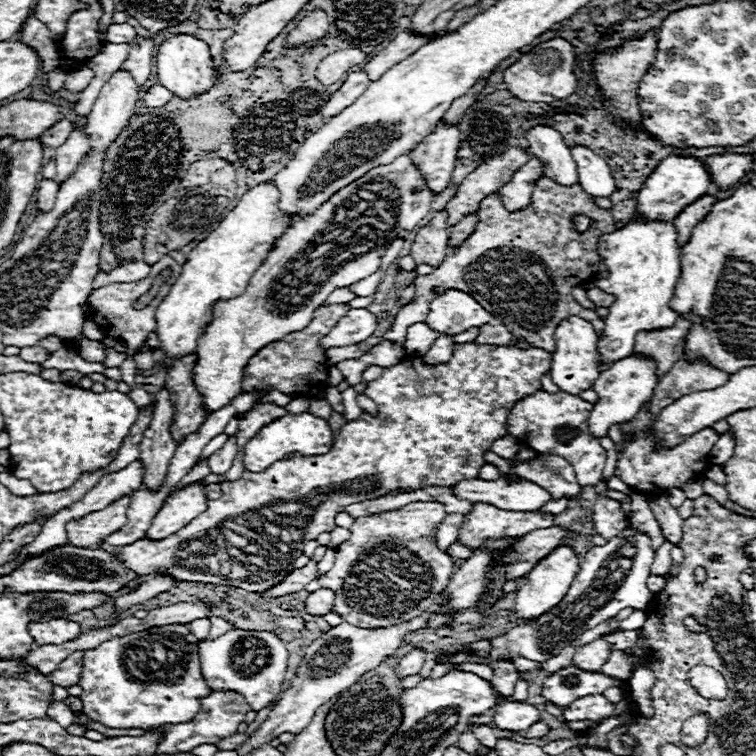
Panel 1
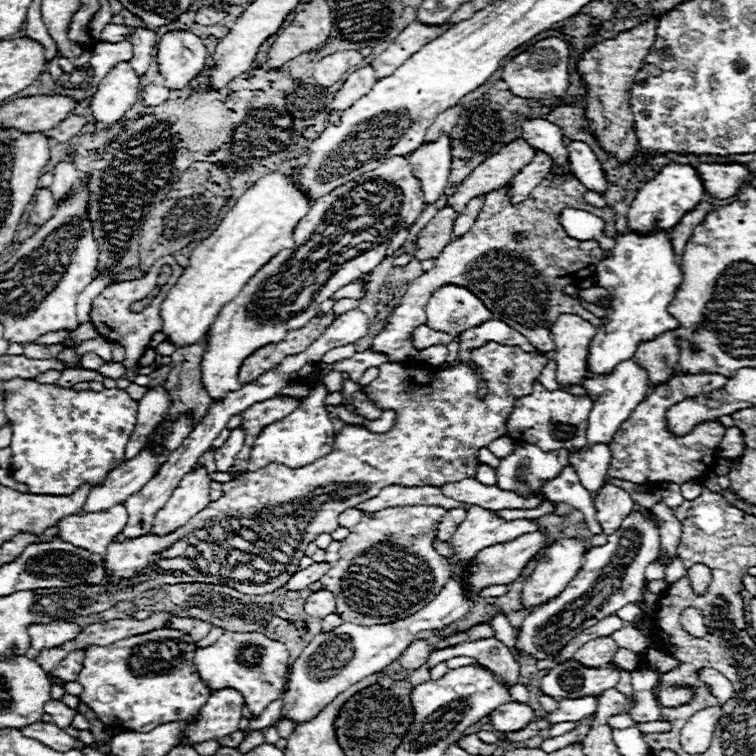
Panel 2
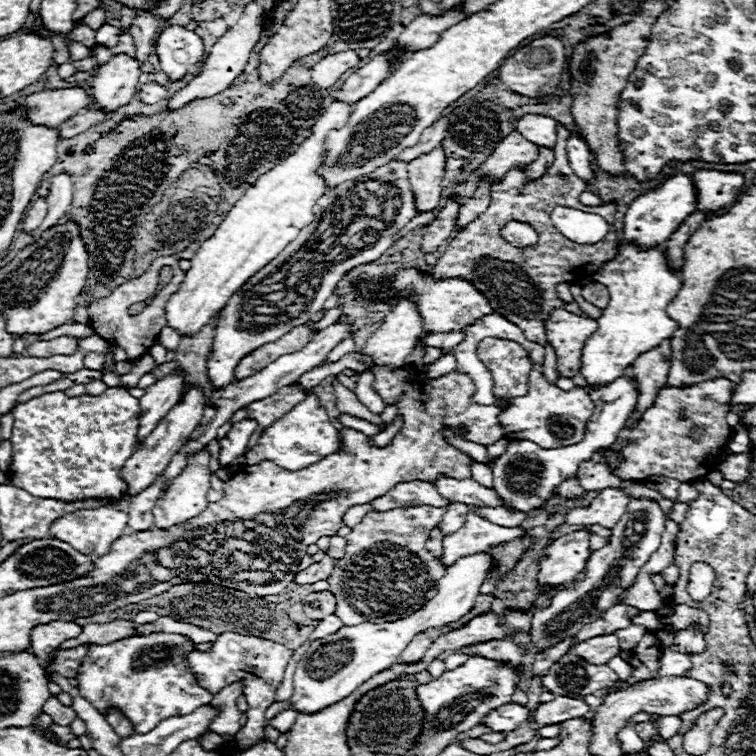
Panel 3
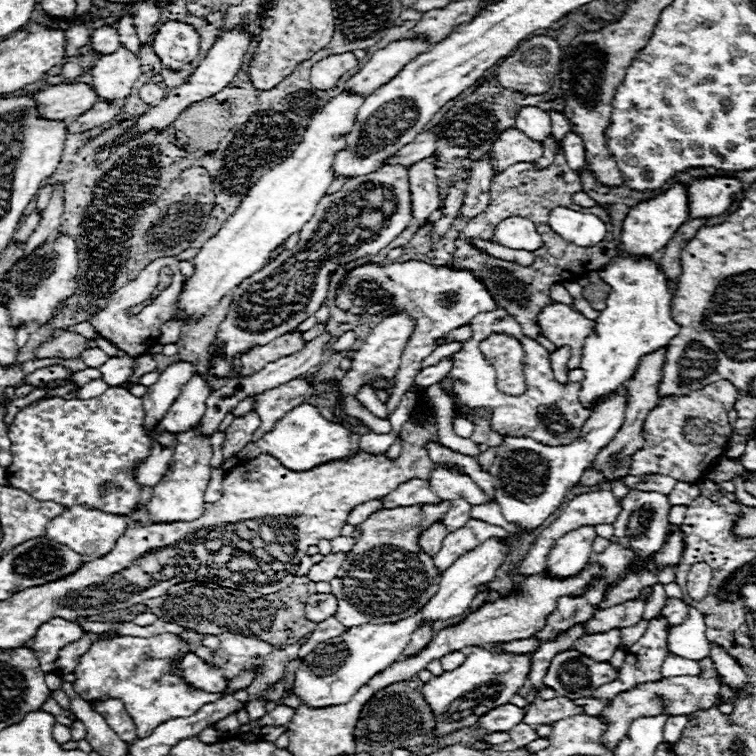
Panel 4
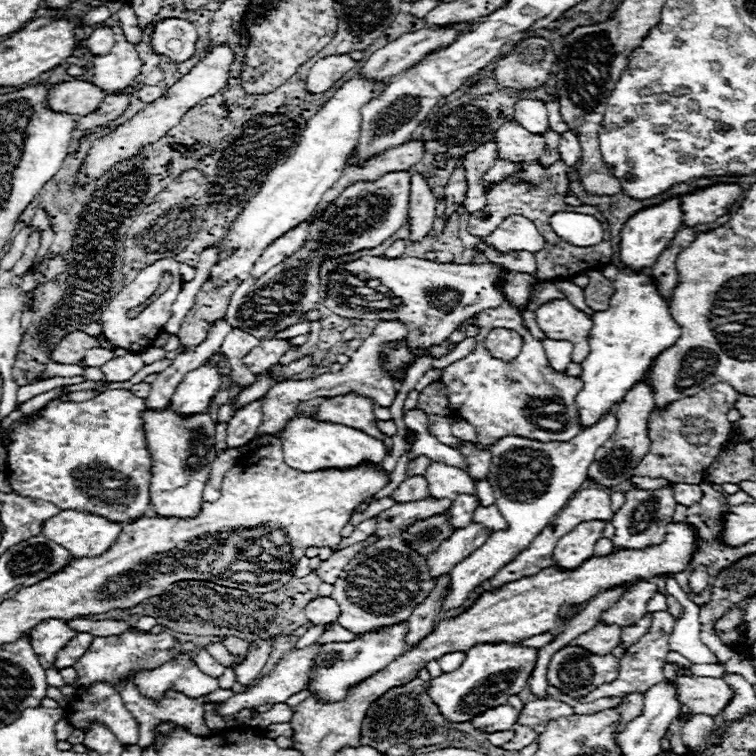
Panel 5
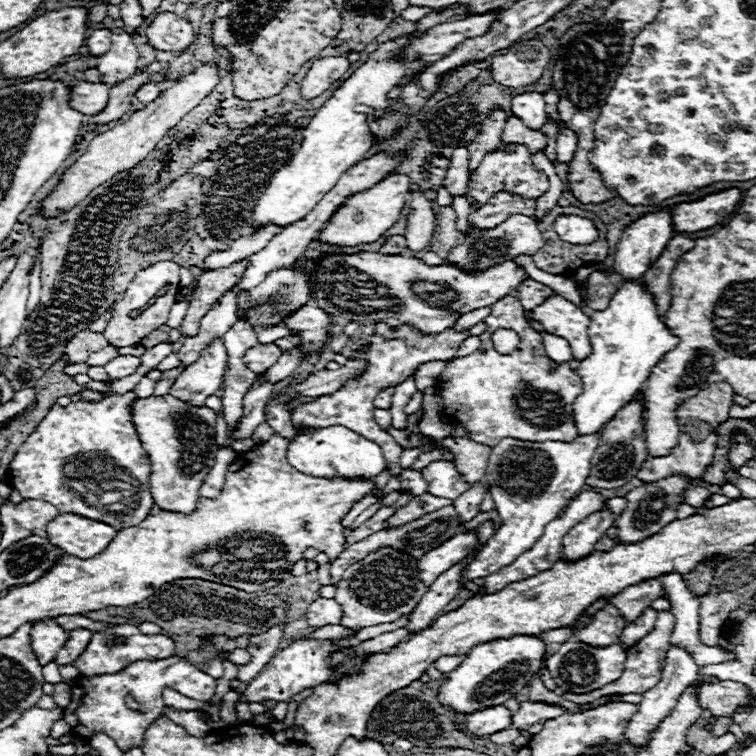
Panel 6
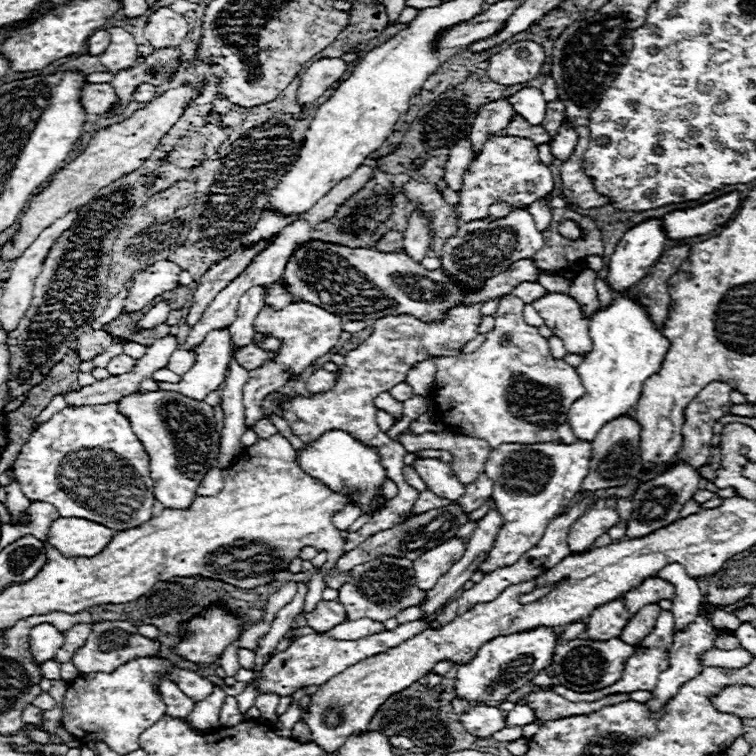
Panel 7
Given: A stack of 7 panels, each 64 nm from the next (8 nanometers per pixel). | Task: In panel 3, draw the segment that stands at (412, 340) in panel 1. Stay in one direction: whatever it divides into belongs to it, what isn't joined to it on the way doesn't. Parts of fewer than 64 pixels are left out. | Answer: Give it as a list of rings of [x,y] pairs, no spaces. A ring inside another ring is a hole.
[[[448,332],[448,334],[428,334],[424,338],[426,346],[432,346],[432,348],[444,348],[444,350],[450,350],[454,348],[460,340],[462,340],[464,332]]]

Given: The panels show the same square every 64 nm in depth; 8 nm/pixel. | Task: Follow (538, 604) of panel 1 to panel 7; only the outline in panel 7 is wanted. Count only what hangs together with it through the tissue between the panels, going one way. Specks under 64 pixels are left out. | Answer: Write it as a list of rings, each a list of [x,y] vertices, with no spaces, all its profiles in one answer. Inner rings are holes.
[[[616,496],[612,498],[598,498],[594,502],[594,506],[582,514],[582,518],[578,518],[568,534],[568,544],[572,554],[580,554],[590,550],[592,542],[602,536],[604,532],[608,532],[616,522],[620,522],[618,518],[618,510],[616,510]]]

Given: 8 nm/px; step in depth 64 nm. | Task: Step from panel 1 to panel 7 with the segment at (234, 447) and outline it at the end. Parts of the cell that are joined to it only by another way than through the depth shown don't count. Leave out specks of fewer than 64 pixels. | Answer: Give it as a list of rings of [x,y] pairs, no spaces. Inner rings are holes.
[[[292,302],[290,306],[284,306],[282,310],[264,306],[254,320],[254,330],[256,330],[256,334],[268,334],[272,338],[278,338],[282,342],[282,346],[278,350],[274,350],[276,356],[270,362],[260,366],[258,370],[250,370],[250,378],[244,386],[244,406],[246,406],[246,424],[248,426],[256,424],[262,418],[260,404],[270,392],[284,386],[288,380],[300,376],[314,360],[328,354],[336,346],[336,342],[342,334],[342,320],[336,314],[330,314],[310,302]]]

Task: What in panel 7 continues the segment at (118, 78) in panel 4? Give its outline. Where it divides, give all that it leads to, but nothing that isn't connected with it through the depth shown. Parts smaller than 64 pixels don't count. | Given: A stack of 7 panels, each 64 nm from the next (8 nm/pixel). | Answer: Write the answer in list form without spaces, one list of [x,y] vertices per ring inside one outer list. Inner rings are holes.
[[[112,26],[110,28],[110,46],[100,56],[100,62],[112,72],[126,70],[126,68],[134,66],[134,62],[138,58],[138,50],[136,48],[138,46],[136,46],[134,36],[130,32],[126,32],[120,26]]]

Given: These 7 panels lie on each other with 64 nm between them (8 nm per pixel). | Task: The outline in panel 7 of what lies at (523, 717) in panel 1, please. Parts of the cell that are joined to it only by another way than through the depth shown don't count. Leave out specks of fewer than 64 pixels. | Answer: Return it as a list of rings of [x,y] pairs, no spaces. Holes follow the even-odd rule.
[[[474,706],[468,712],[460,714],[460,722],[470,734],[478,734],[478,738],[488,738],[494,732],[506,728],[506,712],[498,706]]]

